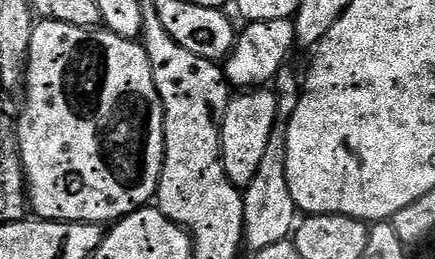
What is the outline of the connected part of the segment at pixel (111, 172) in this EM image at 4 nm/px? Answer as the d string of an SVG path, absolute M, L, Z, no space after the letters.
M39 20L32 31L32 43L26 60L26 79L24 94L26 102L22 105L22 114L16 117L18 150L22 160L22 170L26 176L26 195L35 218L44 221L67 221L69 225L102 225L109 227L120 219L132 215L137 209L143 209L158 196L158 185L162 181L162 168L166 158L166 104L164 95L158 86L154 74L154 60L150 49L141 36L130 31L112 29L105 23L72 23L71 21Z

